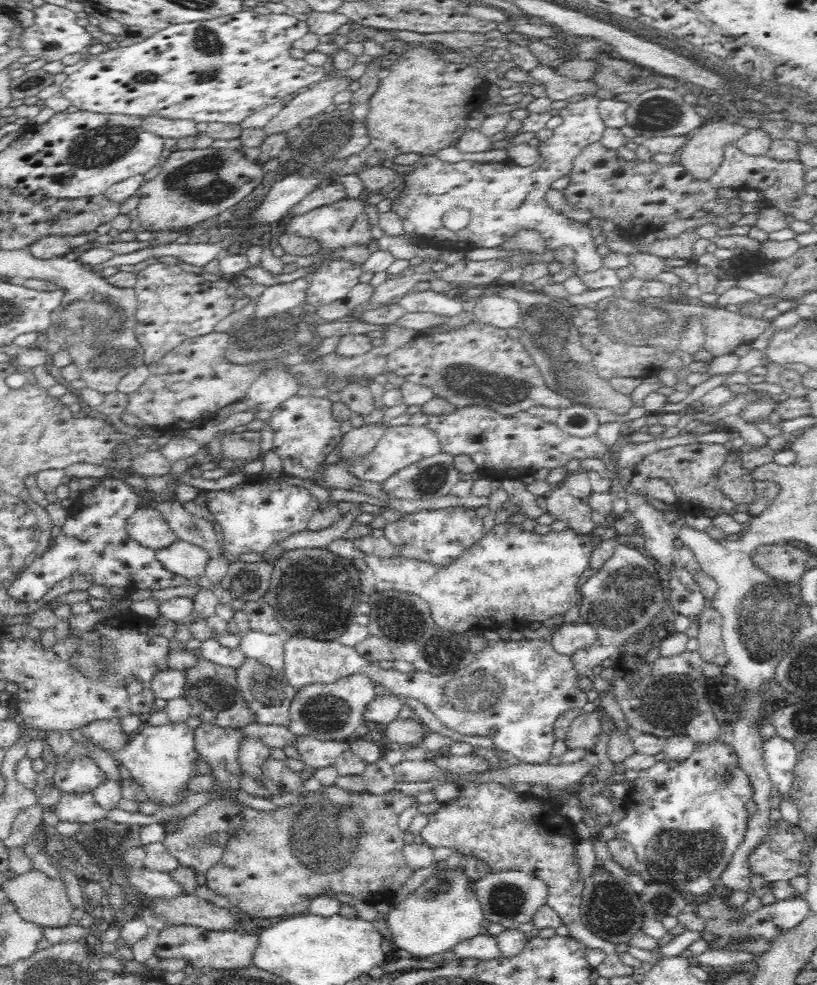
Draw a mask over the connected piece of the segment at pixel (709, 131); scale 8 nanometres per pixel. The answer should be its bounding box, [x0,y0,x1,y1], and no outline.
[680,122,748,180]

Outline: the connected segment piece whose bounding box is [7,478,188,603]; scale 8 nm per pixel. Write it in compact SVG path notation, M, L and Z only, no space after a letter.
M99 479L93 487L78 493L65 510L66 520L54 544L33 560L10 585L8 592L17 601L40 600L48 589L75 573L92 577L92 585L125 587L127 594L136 590L160 590L186 585L188 578L168 572L151 548L129 537L126 520L139 509L141 499L134 488L120 479Z

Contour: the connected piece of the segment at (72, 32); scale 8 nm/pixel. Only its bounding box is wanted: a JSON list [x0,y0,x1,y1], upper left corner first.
[18,3,90,63]

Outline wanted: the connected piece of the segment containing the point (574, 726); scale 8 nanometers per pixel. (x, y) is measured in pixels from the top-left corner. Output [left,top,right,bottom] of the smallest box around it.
[565,709,603,752]

